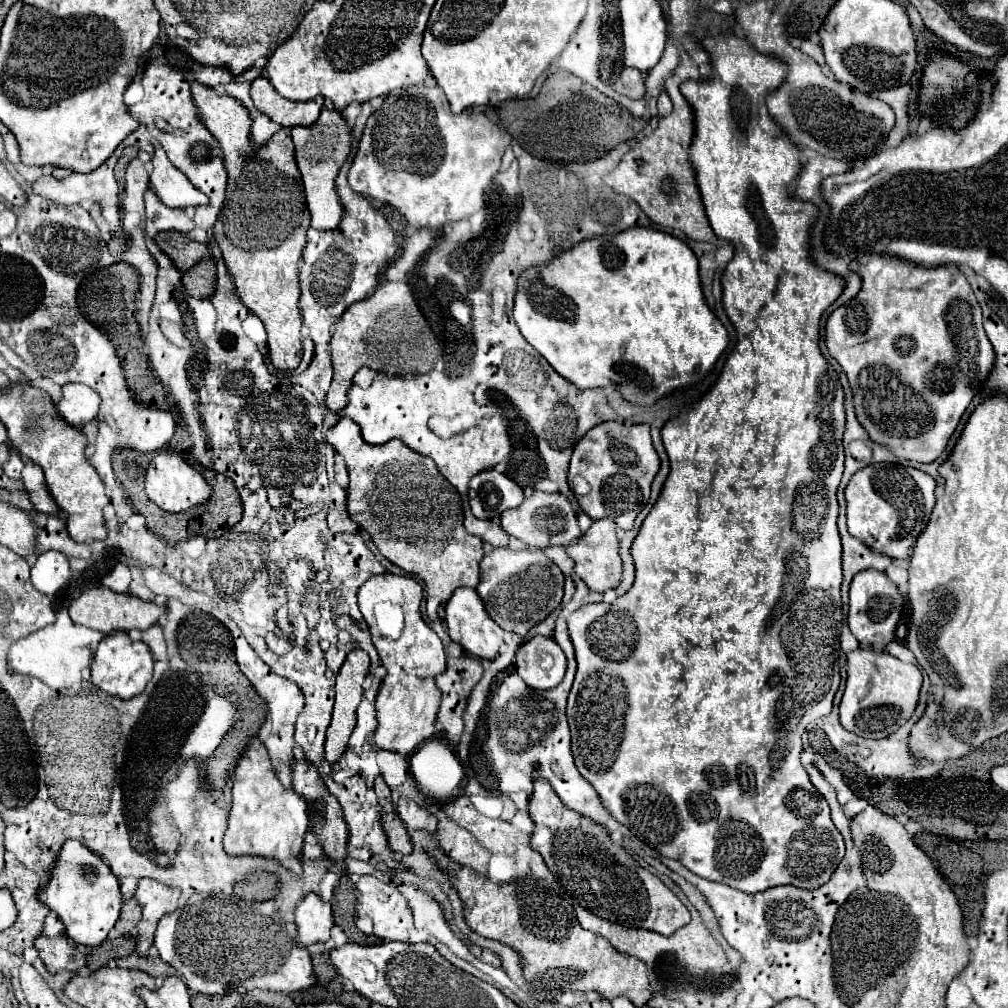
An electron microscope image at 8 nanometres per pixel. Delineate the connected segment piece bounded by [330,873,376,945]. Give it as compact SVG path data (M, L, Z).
M344 873L338 881L338 885L334 887L334 895L332 895L332 911L334 911L334 923L348 935L348 939L352 943L360 943L360 945L374 945L376 937L372 935L364 935L354 927L354 893L356 887L350 879L348 873Z

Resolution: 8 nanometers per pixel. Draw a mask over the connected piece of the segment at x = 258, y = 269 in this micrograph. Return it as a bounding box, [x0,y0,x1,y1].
[190,81,310,373]

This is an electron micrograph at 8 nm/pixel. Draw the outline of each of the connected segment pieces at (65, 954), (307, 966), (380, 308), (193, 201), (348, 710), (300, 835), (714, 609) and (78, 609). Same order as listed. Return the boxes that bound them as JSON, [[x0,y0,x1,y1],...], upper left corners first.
[[36,935,86,973],[258,947,316,993],[326,281,444,411],[150,141,208,207],[324,649,370,763],[224,737,308,873],[568,27,846,893],[68,587,166,635]]

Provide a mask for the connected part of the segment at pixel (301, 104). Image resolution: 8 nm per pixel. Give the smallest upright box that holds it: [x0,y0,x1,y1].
[250,77,324,127]

